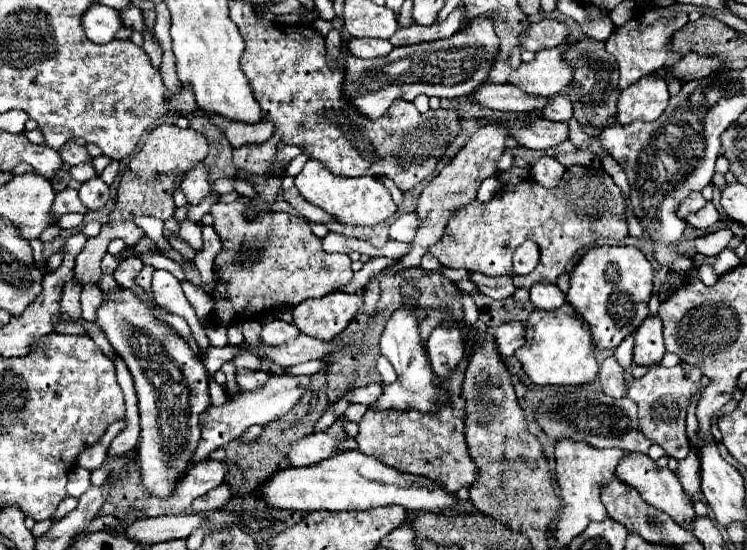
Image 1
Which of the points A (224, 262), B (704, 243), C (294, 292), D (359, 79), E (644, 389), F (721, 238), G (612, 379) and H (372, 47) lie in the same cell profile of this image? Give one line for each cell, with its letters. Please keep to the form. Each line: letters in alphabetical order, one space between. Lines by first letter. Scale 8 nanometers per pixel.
A C
B F
D
E
G
H

